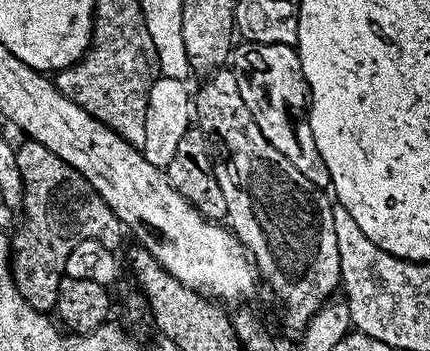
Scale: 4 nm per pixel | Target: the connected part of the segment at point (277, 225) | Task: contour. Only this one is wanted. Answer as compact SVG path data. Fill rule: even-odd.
M218 69L212 72L202 83L205 84L198 91L195 91L195 123L196 126L201 128L205 136L210 140L217 139L218 145L225 150L225 155L216 156L213 172L219 181L219 189L223 189L223 198L227 201L227 213L225 214L227 226L236 235L241 246L245 248L260 282L264 286L266 283L269 286L270 293L281 302L281 319L285 322L286 329L301 333L308 326L311 319L315 317L316 311L324 306L329 299L334 298L335 292L341 286L339 241L335 241L333 203L330 196L322 188L311 185L311 181L307 181L307 177L303 177L303 173L299 173L299 169L295 169L295 165L291 165L291 161L287 161L287 157L283 157L283 153L279 153L279 149L275 149L275 145L271 145L271 141L267 141L267 137L263 137L263 133L259 133L259 125L255 125L255 117L251 117L251 109L247 109L247 101L243 101L243 96L239 94L239 85L235 81L235 73L232 69Z

